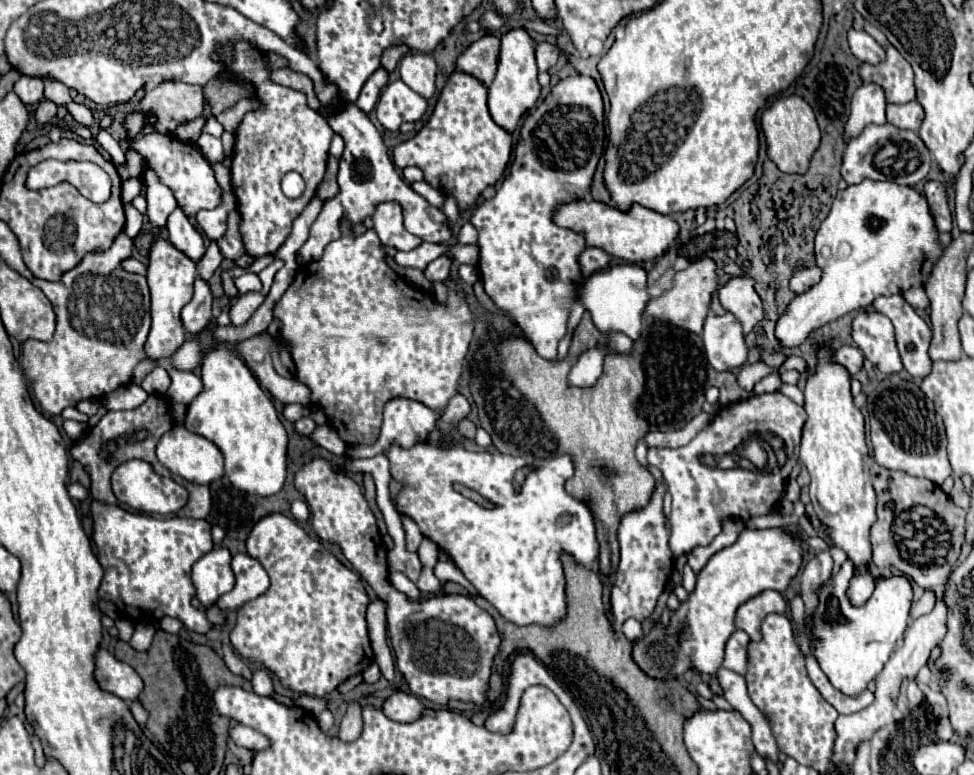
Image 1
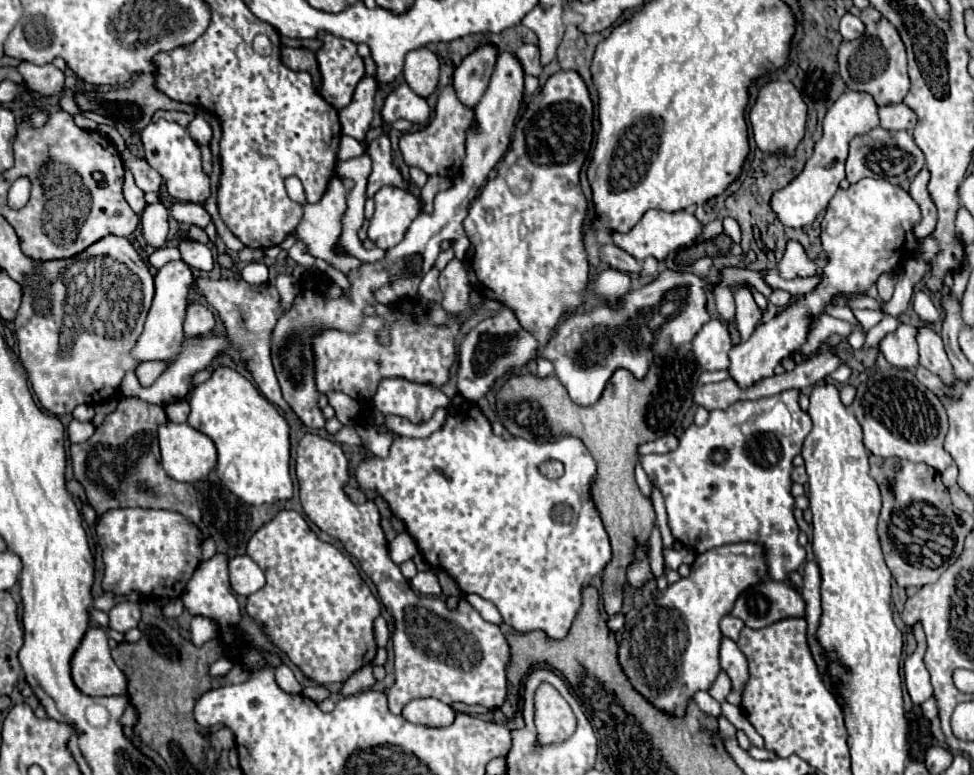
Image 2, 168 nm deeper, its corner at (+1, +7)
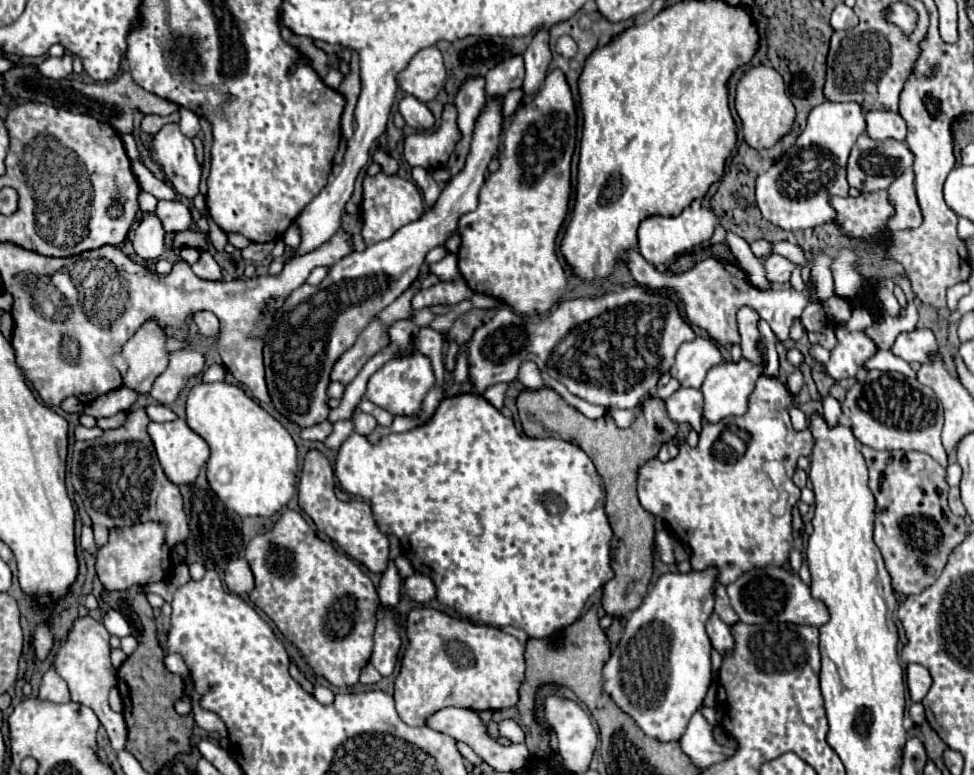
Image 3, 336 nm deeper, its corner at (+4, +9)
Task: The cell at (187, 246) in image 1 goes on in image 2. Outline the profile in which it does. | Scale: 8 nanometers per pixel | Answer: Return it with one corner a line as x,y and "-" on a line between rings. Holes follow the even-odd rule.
180,237
178,249
180,249
180,253
182,253
182,259
184,259
192,269
212,271
214,259
212,259
212,251
210,251
208,245
198,243
198,241
190,239
190,237

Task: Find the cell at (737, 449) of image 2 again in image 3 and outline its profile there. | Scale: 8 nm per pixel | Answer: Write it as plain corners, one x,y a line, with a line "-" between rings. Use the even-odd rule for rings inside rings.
761,375
757,379
755,391
749,399
749,411
741,417
723,419
723,423
703,423
703,431
699,437
699,445
691,449
687,443
681,443
679,457
673,461
661,463
659,459
651,459
639,469
637,493
639,501
645,511
663,519
669,527
673,537
691,547
691,567
693,571
717,569
717,581
723,585
733,583
743,571
751,567
765,567
767,563
785,565
789,559
789,551
793,547
793,529
791,529
791,507
799,501
799,489
791,483
791,475
797,469
797,459
801,455
811,455
813,449
813,435
811,431
797,433
789,421
789,407
791,407
791,393
787,387
775,379
-
731,431
737,439
743,441
743,449
735,449
725,441
725,433
-
767,461
779,461
785,467
785,483
781,485
787,491
787,509
783,515
773,515
771,507
779,499
777,487
771,483
769,475
763,471

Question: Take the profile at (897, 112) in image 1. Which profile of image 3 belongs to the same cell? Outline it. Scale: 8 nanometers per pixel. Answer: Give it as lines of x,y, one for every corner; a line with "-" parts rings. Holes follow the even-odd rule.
869,111
865,113
865,133
875,141
885,141
885,139
903,141
907,125
899,113

